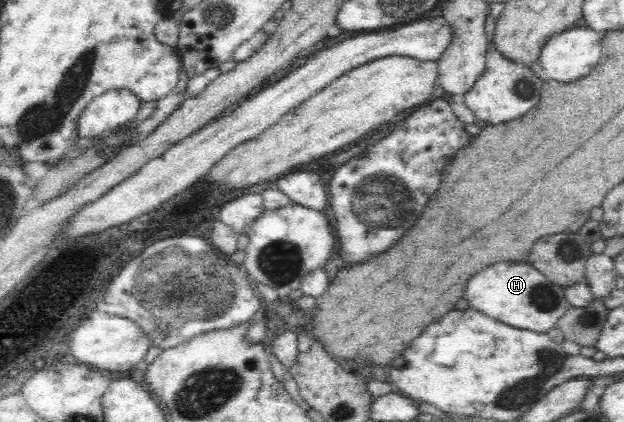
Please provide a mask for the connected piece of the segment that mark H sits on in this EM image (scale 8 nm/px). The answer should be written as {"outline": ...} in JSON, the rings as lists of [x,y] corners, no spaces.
{"outline":[[[499,261],[475,272],[464,289],[469,308],[476,309],[511,327],[537,333],[547,333],[557,327],[557,321],[567,309],[564,286],[553,283],[528,262]]]}

